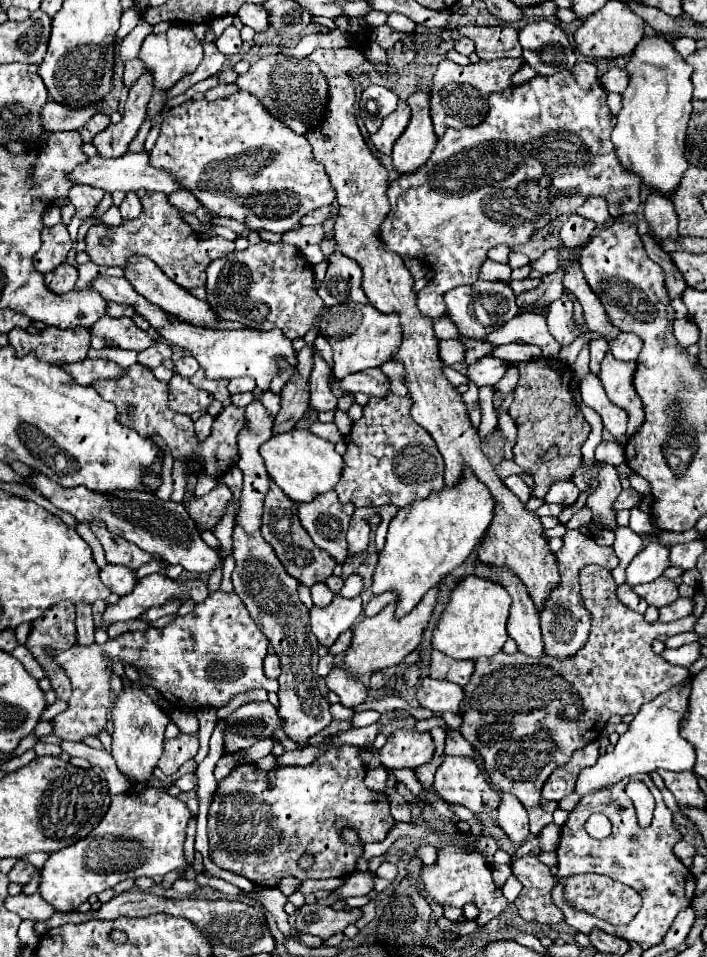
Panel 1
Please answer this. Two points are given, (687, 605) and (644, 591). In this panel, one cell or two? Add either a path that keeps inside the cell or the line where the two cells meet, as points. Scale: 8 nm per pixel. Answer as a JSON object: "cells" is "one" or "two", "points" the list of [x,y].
{"cells":"two","points":[[659,609],[663,608],[665,605],[672,604],[672,602],[676,601],[679,597]]}

